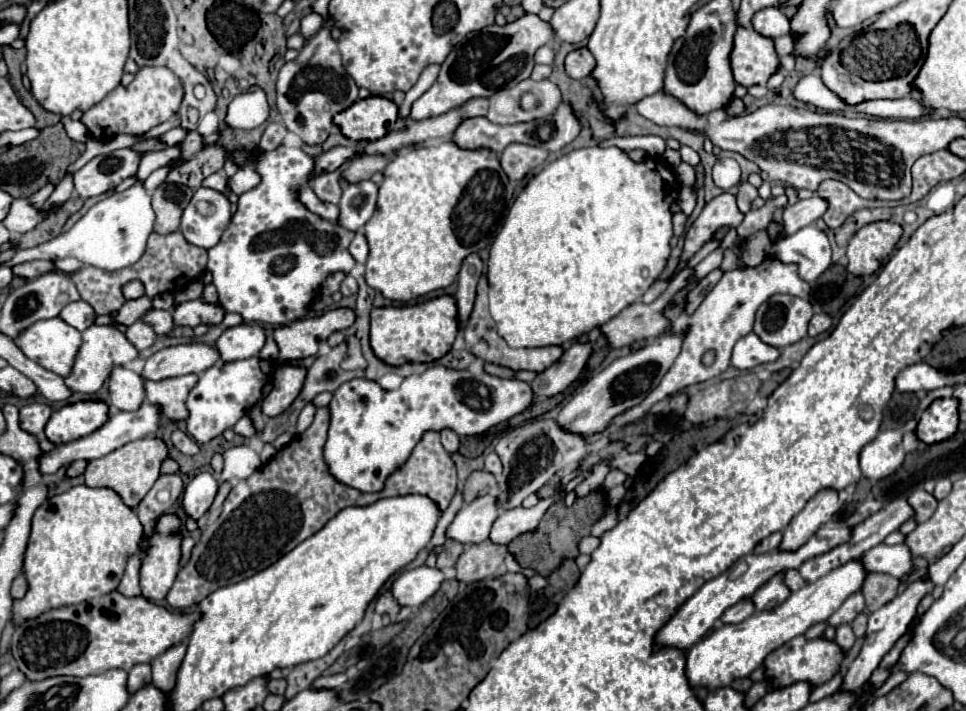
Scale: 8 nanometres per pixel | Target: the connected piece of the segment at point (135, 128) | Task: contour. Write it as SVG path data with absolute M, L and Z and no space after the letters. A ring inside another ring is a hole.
M144 67L136 73L134 81L128 87L118 85L112 93L108 93L98 105L90 107L82 115L82 123L88 127L90 135L98 141L112 139L118 133L146 133L152 127L168 121L182 103L182 85L166 67Z

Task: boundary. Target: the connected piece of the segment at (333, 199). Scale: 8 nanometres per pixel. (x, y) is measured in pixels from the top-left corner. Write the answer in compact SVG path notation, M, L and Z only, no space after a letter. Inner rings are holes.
M346 161L340 169L334 171L334 173L328 173L328 175L320 175L320 177L316 177L314 181L312 181L312 189L314 189L314 193L322 199L322 201L326 201L326 203L338 203L340 201L340 173L342 169L346 169L348 165L351 163L350 161Z

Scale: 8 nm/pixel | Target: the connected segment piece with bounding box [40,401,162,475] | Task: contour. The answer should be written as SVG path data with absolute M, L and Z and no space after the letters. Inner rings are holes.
M144 401L140 405L138 411L120 411L116 415L112 415L100 429L96 429L94 433L82 437L82 439L76 439L76 441L70 441L70 443L64 443L60 447L56 447L54 451L50 453L44 453L44 459L40 459L40 471L44 471L44 475L48 473L56 473L56 469L60 469L62 465L70 465L72 461L76 459L86 459L86 461L92 461L92 459L98 459L98 457L104 457L106 453L130 443L130 441L136 441L136 439L142 439L146 435L154 435L158 429L160 429L160 421L162 421L162 409L160 405L152 405L148 401Z

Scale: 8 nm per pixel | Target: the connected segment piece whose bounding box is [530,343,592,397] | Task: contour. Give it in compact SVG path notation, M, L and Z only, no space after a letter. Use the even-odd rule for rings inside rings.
M574 343L572 347L568 347L552 367L536 375L536 379L530 383L534 397L554 397L566 391L580 377L590 351L590 343Z

